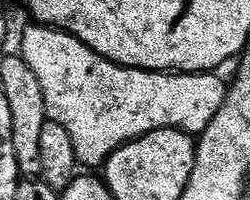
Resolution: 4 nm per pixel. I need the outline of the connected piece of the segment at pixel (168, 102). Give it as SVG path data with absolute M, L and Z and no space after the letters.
M55 26L32 27L36 28L26 29L20 40L19 55L23 56L26 66L34 70L42 85L48 118L58 122L58 126L63 126L66 134L70 134L76 163L83 167L85 164L88 167L85 169L99 169L122 145L153 130L177 128L179 132L189 134L204 132L222 106L226 84L219 80L216 72L148 72L144 68L124 68L102 58L69 32L62 32Z

